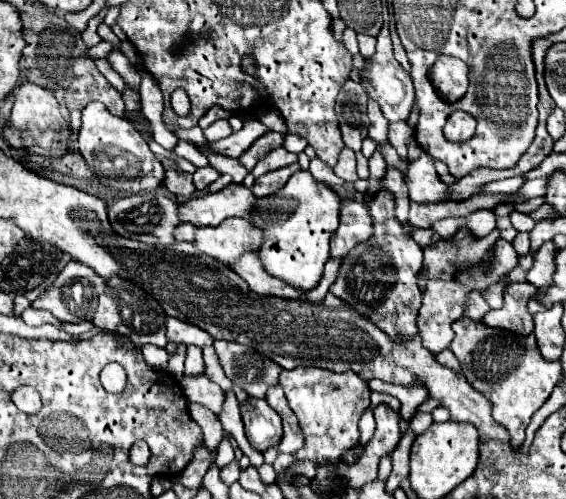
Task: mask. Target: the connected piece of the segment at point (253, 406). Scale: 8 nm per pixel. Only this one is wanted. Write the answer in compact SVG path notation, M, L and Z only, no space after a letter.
M248 397L240 403L240 413L252 449L264 453L280 443L282 419L264 399Z

